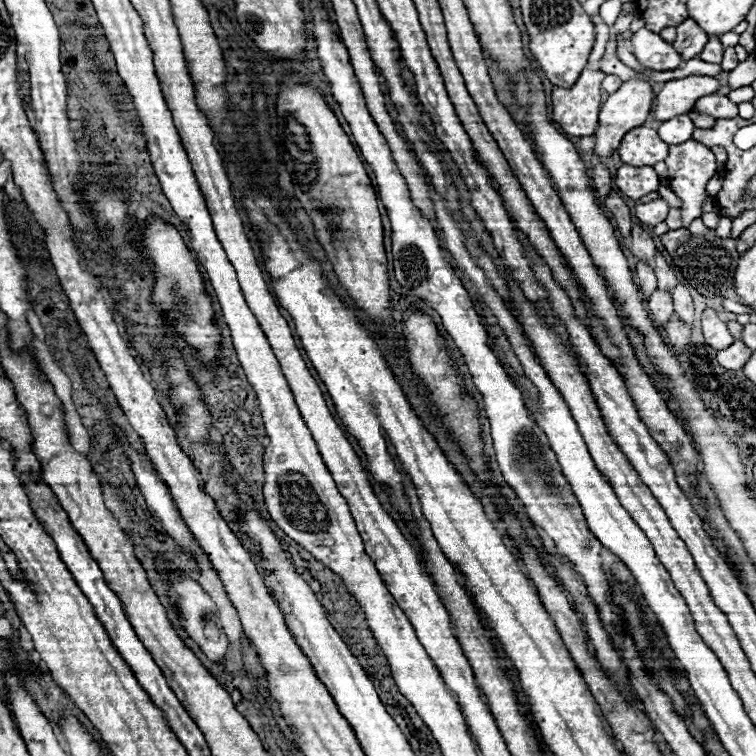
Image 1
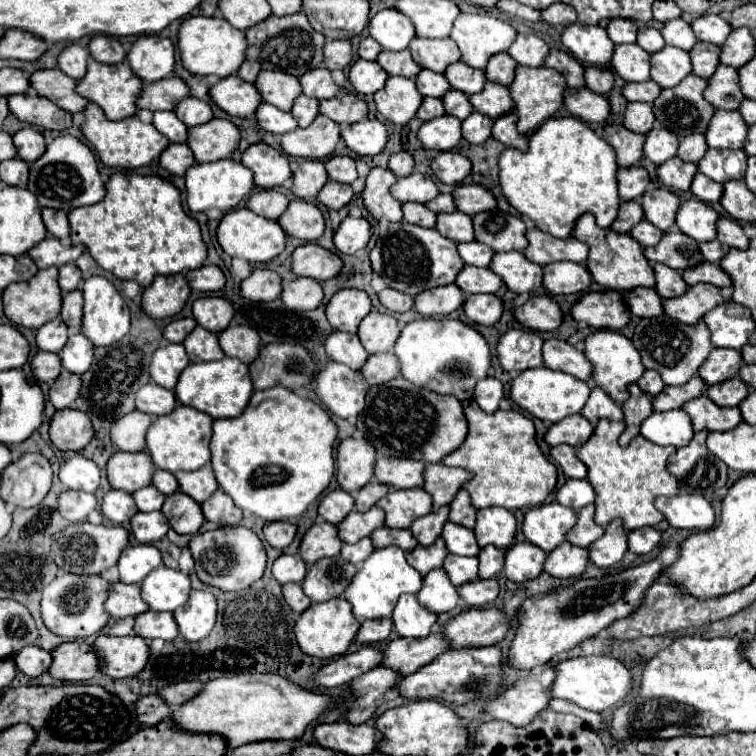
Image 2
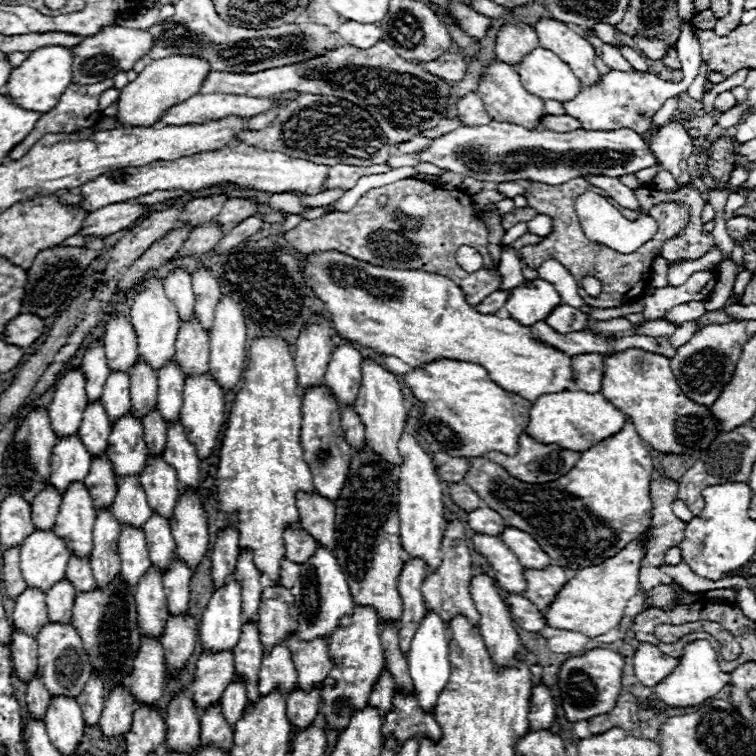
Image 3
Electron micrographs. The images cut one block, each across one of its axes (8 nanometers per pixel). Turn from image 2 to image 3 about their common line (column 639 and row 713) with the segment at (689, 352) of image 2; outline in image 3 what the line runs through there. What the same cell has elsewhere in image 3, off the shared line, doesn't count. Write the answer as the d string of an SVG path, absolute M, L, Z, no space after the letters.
M356 606L350 616L342 616L336 632L330 636L330 656L334 656L334 668L322 682L322 714L328 726L340 732L346 728L352 712L364 708L376 678L384 669L384 650L379 635L380 622L372 606Z

